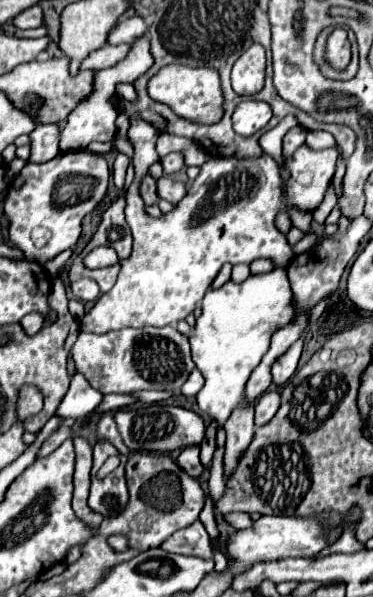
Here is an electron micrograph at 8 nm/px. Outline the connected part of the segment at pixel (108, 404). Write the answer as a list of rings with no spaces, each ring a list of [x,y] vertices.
[[[106,395],[102,399],[102,403],[94,409],[92,415],[100,415],[100,413],[106,413],[106,411],[114,411],[114,409],[126,407],[130,403],[134,403],[134,397],[130,397],[130,395]]]

